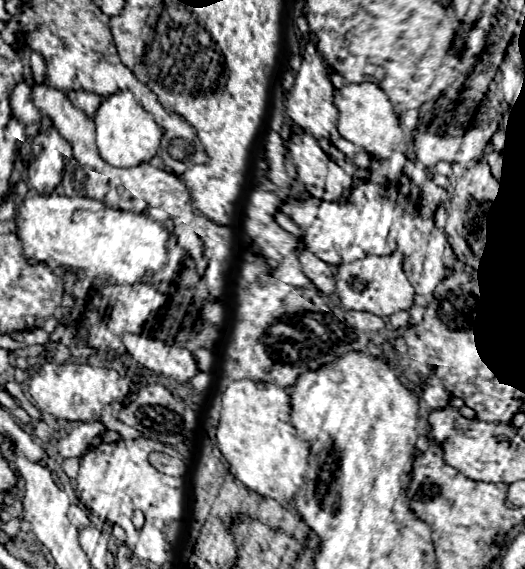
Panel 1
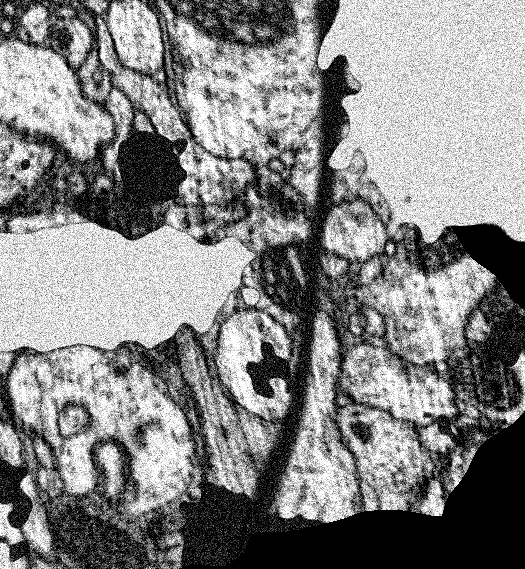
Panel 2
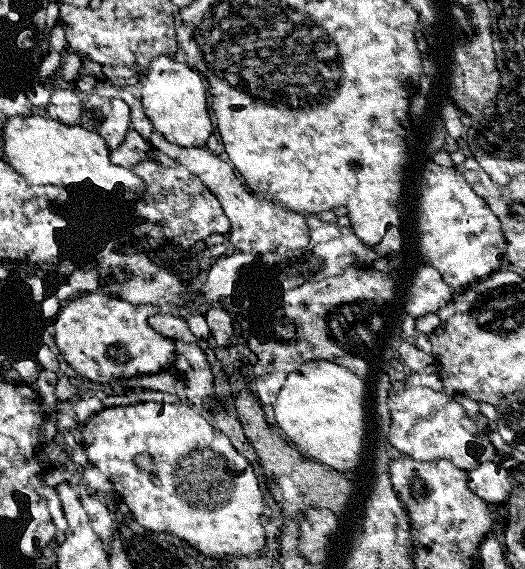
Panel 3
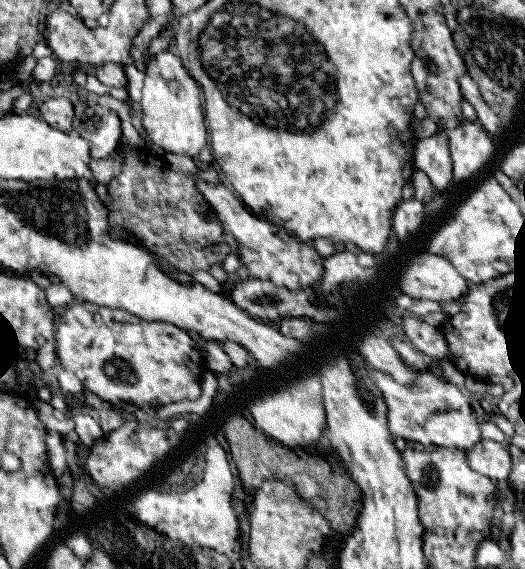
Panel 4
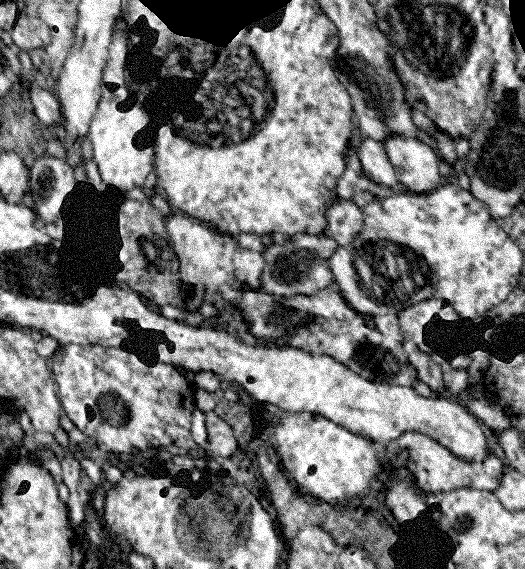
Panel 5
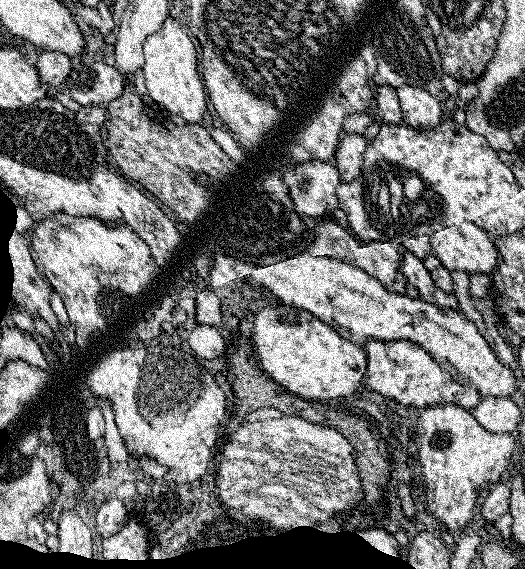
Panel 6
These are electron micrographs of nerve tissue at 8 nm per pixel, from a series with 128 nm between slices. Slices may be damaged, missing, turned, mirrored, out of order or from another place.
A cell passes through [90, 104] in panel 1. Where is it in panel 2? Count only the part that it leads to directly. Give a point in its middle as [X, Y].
[92, 4]

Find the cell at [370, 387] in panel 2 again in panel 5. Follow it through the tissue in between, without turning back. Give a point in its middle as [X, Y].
[435, 470]

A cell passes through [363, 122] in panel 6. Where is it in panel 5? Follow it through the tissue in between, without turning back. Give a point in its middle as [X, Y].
[356, 181]

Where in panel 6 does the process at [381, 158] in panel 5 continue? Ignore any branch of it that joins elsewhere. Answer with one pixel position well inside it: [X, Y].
[388, 102]

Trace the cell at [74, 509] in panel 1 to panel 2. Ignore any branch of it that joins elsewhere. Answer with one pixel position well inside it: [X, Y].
[7, 439]

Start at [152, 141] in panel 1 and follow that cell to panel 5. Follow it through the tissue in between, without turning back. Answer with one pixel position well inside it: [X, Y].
[122, 143]

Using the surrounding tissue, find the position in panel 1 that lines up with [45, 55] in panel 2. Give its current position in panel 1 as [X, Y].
[57, 200]

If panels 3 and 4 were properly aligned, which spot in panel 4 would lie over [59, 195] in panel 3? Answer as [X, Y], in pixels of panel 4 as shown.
[53, 201]

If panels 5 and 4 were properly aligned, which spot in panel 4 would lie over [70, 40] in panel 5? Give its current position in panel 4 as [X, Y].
[134, 17]

